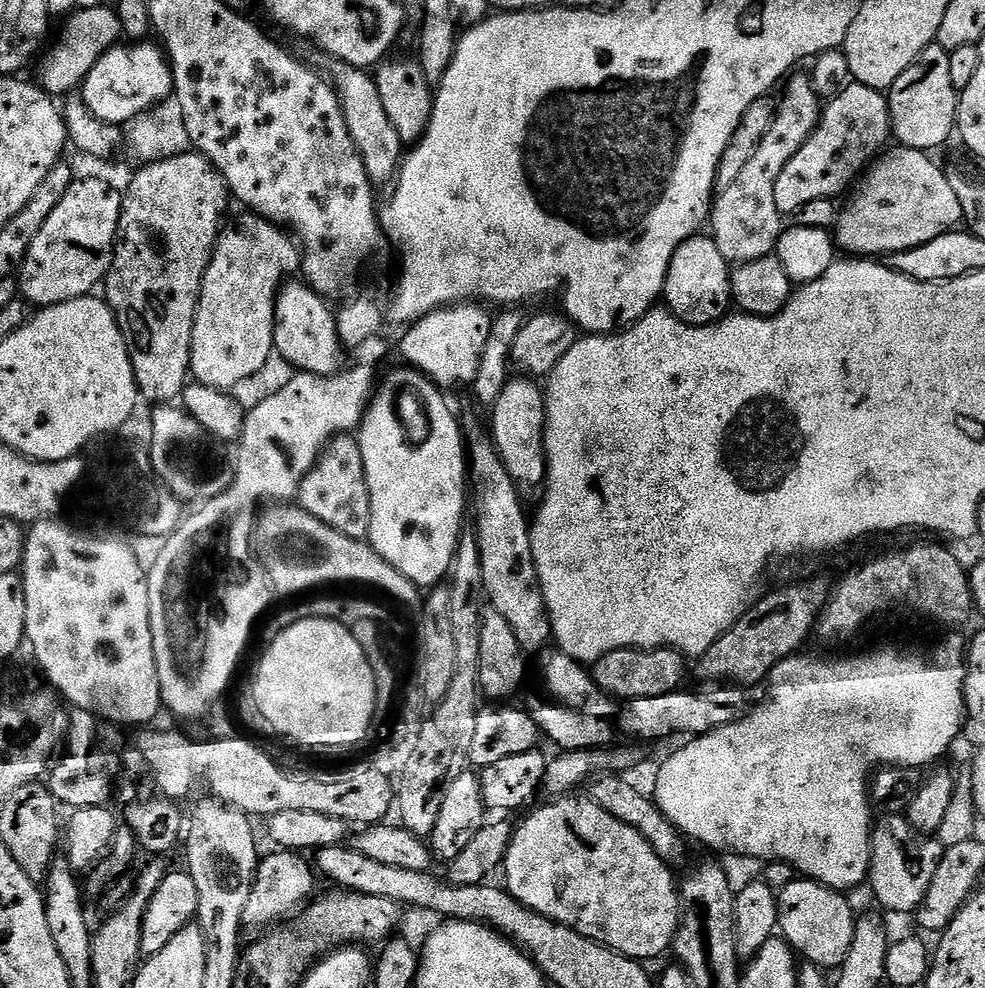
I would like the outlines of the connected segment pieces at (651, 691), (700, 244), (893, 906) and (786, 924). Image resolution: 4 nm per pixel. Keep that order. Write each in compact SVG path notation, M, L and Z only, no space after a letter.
M619 648L591 665L594 682L620 702L638 698L658 698L658 694L670 694L681 687L684 680L685 657L675 648Z
M707 235L692 236L674 250L674 258L664 279L662 300L669 312L687 324L712 324L729 315L734 300L732 272L728 260L722 258L718 246Z
M884 814L875 821L867 883L872 884L877 902L886 911L912 914L922 906L926 890L930 890L930 882L934 882L934 874L944 856L945 845L938 841L917 836L907 819L900 814Z
M797 878L790 882L790 886L779 889L776 897L778 922L776 923L779 935L792 947L797 957L803 958L807 963L815 964L821 970L840 969L850 954L850 946L856 937L857 913L852 913L852 904L847 900L843 891L828 888L816 880Z

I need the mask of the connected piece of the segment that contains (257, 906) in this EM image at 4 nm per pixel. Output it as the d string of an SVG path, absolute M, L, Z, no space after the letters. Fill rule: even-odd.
M276 850L273 853L273 856L265 855L261 859L256 871L256 881L250 890L250 900L246 902L244 923L249 929L252 927L268 930L295 917L313 899L317 891L317 873L309 861L308 864L304 861L303 855L287 850Z

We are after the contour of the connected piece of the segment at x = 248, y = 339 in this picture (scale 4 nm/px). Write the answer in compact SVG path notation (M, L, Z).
M244 214L236 228L225 227L216 239L212 261L200 287L196 321L192 335L192 367L190 376L197 384L211 388L236 390L239 384L256 376L274 356L274 326L276 325L276 296L285 283L287 272L299 273L302 252L297 241L281 225L255 214Z

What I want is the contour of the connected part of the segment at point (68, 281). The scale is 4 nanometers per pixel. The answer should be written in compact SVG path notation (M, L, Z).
M73 179L66 198L54 206L54 214L46 218L46 226L38 233L38 238L30 246L24 264L18 273L18 292L29 305L48 308L51 304L61 304L76 300L79 296L89 295L92 288L101 287L107 277L108 267L112 264L112 253L116 250L116 241L120 230L121 189L111 188L104 180Z

